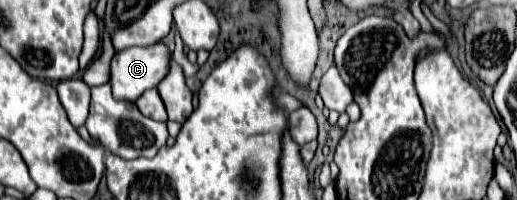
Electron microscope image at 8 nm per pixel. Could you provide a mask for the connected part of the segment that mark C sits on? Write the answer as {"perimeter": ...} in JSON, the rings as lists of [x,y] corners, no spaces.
{"perimeter":[[[166,43],[150,47],[128,47],[112,59],[112,93],[116,99],[136,101],[138,95],[156,87],[172,63],[172,51]]]}

